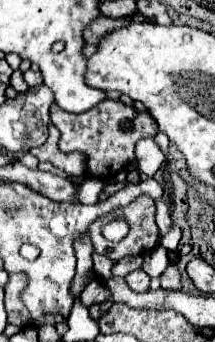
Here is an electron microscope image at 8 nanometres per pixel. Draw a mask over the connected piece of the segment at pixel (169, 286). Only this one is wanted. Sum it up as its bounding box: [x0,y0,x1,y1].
[161,265,181,291]

